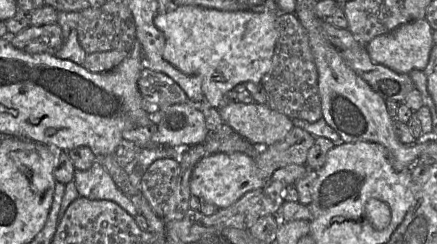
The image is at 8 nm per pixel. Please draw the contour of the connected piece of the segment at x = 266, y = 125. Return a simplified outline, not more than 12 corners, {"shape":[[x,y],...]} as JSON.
{"shape":[[234,102],[218,111],[225,124],[262,148],[295,127],[265,104]]}

